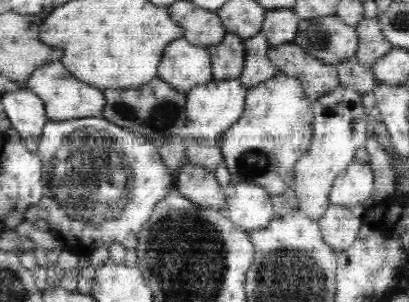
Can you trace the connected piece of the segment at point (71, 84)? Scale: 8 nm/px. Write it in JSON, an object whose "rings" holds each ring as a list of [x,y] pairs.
{"rings":[[[61,61],[41,66],[29,77],[25,88],[31,89],[43,100],[47,118],[51,121],[68,121],[72,118],[99,116],[101,110],[106,106],[104,92],[100,88],[75,78]]]}

